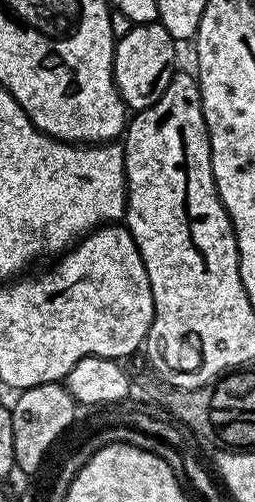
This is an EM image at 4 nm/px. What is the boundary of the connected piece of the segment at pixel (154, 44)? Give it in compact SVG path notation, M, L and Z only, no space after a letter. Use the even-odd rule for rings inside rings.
M159 21L136 24L127 37L116 40L113 48L113 79L126 108L134 112L142 111L163 97L163 89L167 89L175 74L173 58L177 51L173 47L176 46L171 33L167 33Z

